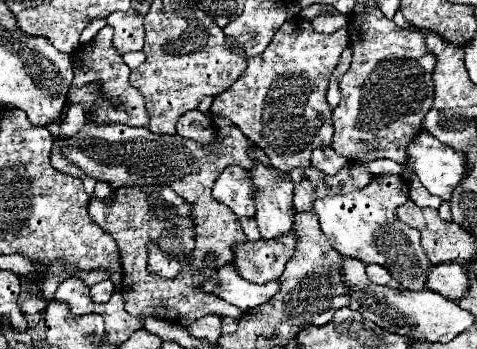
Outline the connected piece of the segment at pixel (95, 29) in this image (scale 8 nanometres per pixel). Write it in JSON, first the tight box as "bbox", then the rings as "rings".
{"bbox":[81,19,105,43],"rings":[[[95,19],[95,21],[91,21],[85,29],[83,29],[83,33],[81,33],[81,43],[87,43],[87,41],[91,41],[101,29],[103,29],[103,25],[105,25],[105,19]]]}

